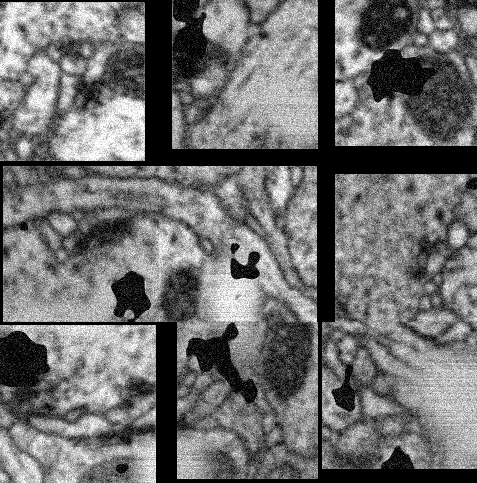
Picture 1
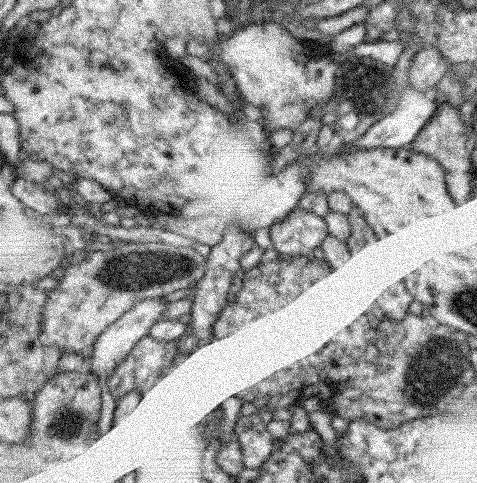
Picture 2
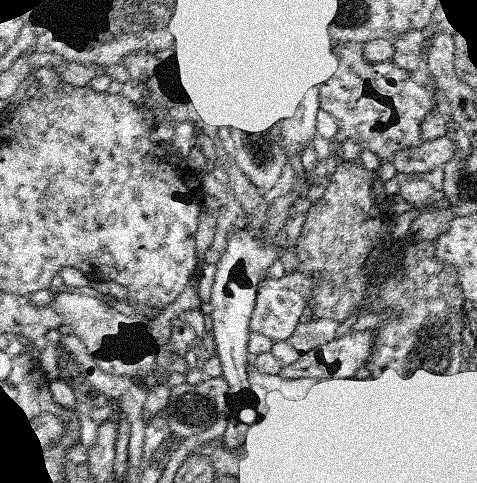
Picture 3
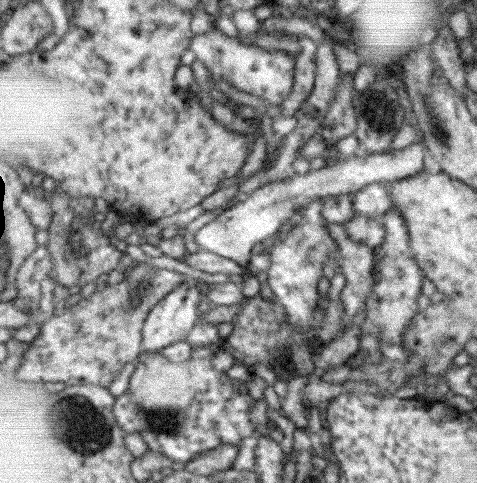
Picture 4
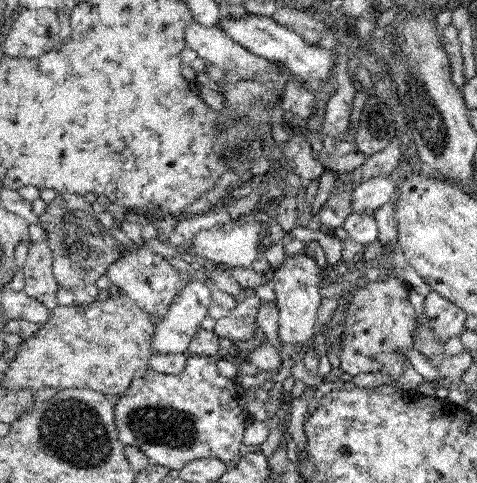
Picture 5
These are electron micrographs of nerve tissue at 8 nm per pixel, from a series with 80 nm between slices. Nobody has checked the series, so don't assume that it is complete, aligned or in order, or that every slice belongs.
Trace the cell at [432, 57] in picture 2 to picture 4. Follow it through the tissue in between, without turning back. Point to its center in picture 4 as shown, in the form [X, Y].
[446, 54]

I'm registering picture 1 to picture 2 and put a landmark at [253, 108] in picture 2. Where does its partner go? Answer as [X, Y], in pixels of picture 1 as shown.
[143, 173]

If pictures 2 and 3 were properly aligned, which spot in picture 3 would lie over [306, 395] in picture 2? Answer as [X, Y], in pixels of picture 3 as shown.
[399, 216]

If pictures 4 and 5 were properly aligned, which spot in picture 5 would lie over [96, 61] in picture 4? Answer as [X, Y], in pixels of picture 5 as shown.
[102, 63]

